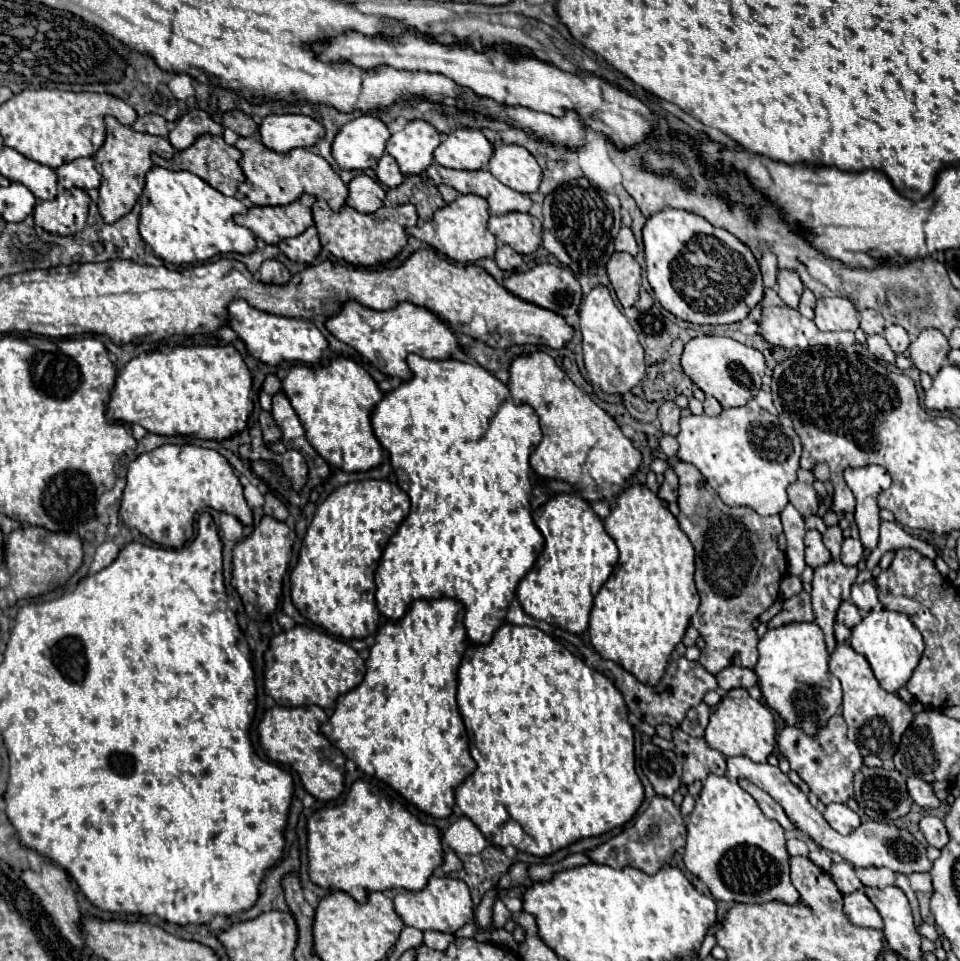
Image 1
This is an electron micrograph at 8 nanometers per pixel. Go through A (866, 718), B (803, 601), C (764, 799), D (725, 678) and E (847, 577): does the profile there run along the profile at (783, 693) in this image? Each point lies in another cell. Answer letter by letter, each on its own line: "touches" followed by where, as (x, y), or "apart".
A: touches (837, 679)
B: touches (791, 622)
C: apart
D: touches (757, 676)
E: touches (823, 636)

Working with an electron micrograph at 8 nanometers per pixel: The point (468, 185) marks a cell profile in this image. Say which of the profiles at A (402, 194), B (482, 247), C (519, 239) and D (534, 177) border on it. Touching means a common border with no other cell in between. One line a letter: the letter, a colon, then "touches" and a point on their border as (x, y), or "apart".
A: touches (431, 178)
B: touches (481, 197)
C: touches (511, 211)
D: touches (505, 184)

